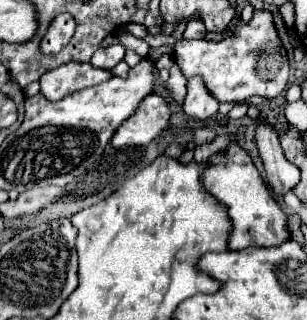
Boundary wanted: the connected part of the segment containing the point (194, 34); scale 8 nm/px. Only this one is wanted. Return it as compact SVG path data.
M189 21L187 23L187 29L185 29L187 39L201 39L201 37L205 37L205 33L207 33L207 29L201 21Z

